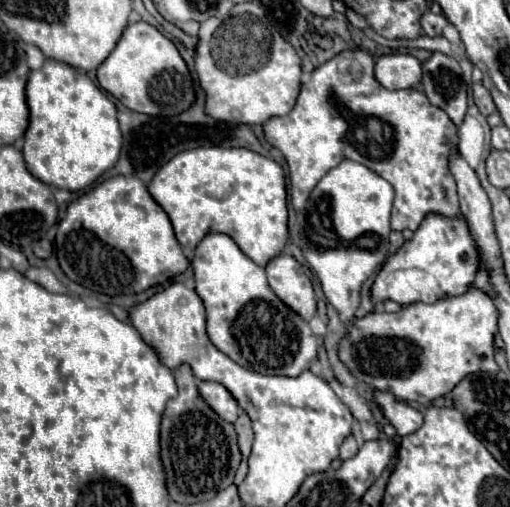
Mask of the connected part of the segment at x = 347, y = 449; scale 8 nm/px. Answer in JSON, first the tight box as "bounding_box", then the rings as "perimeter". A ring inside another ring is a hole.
{"bounding_box":[340,435,358,461],"perimeter":[[[354,435],[346,437],[344,443],[342,443],[342,447],[340,447],[340,459],[344,461],[344,459],[348,459],[348,457],[354,457],[354,455],[356,455],[356,449],[358,449],[358,443],[356,443]]]}

